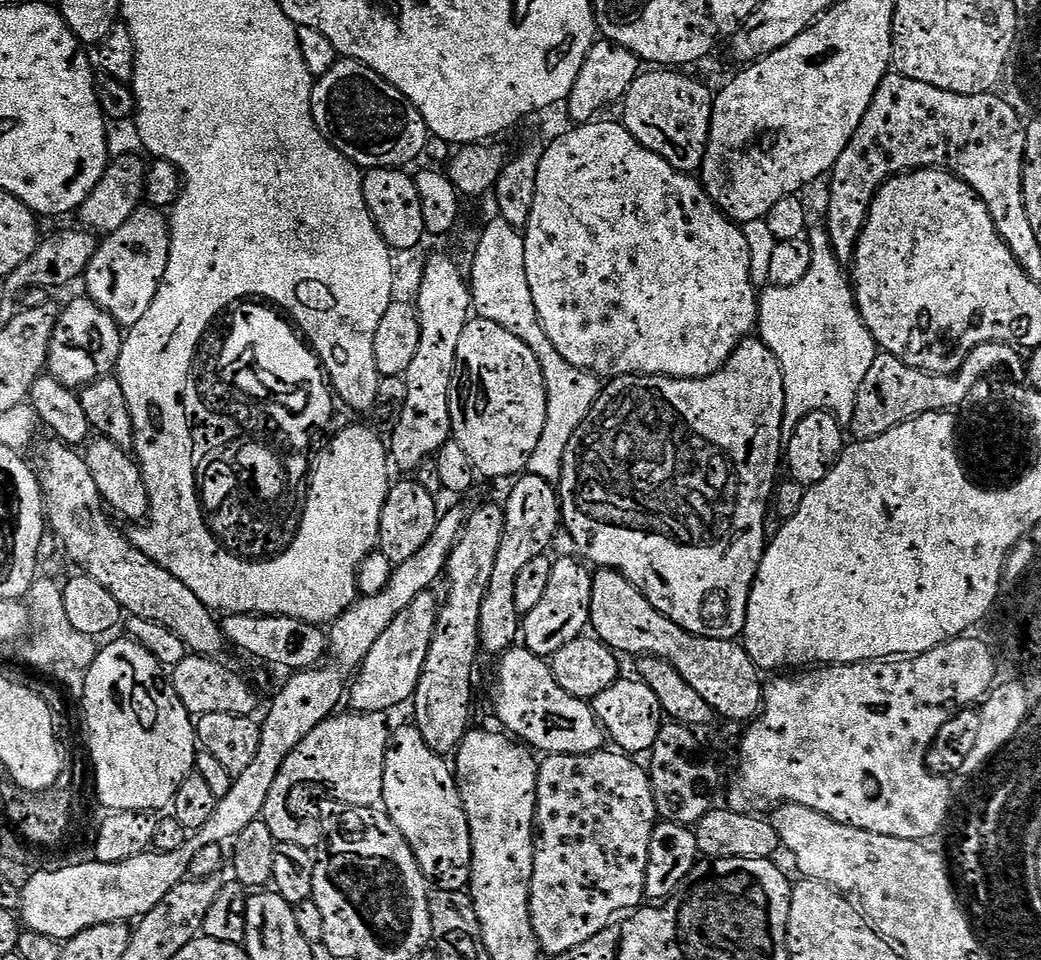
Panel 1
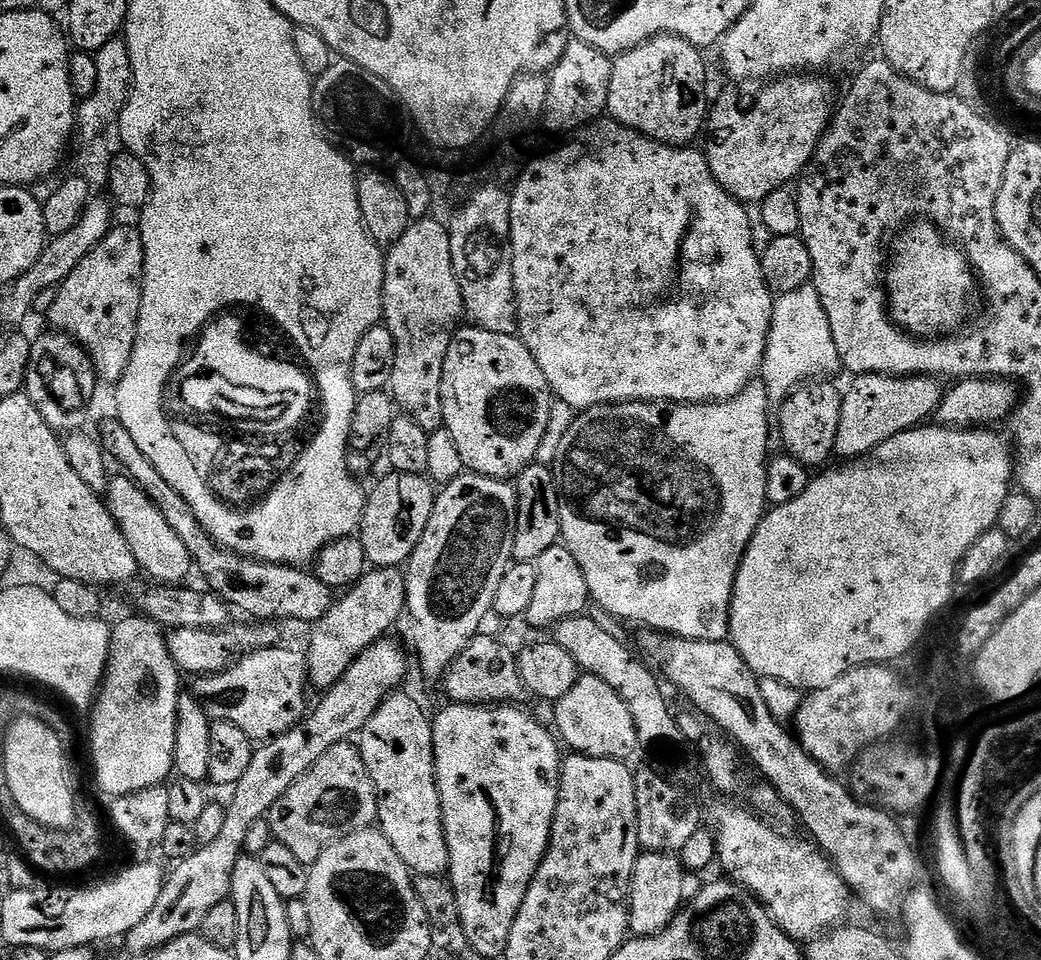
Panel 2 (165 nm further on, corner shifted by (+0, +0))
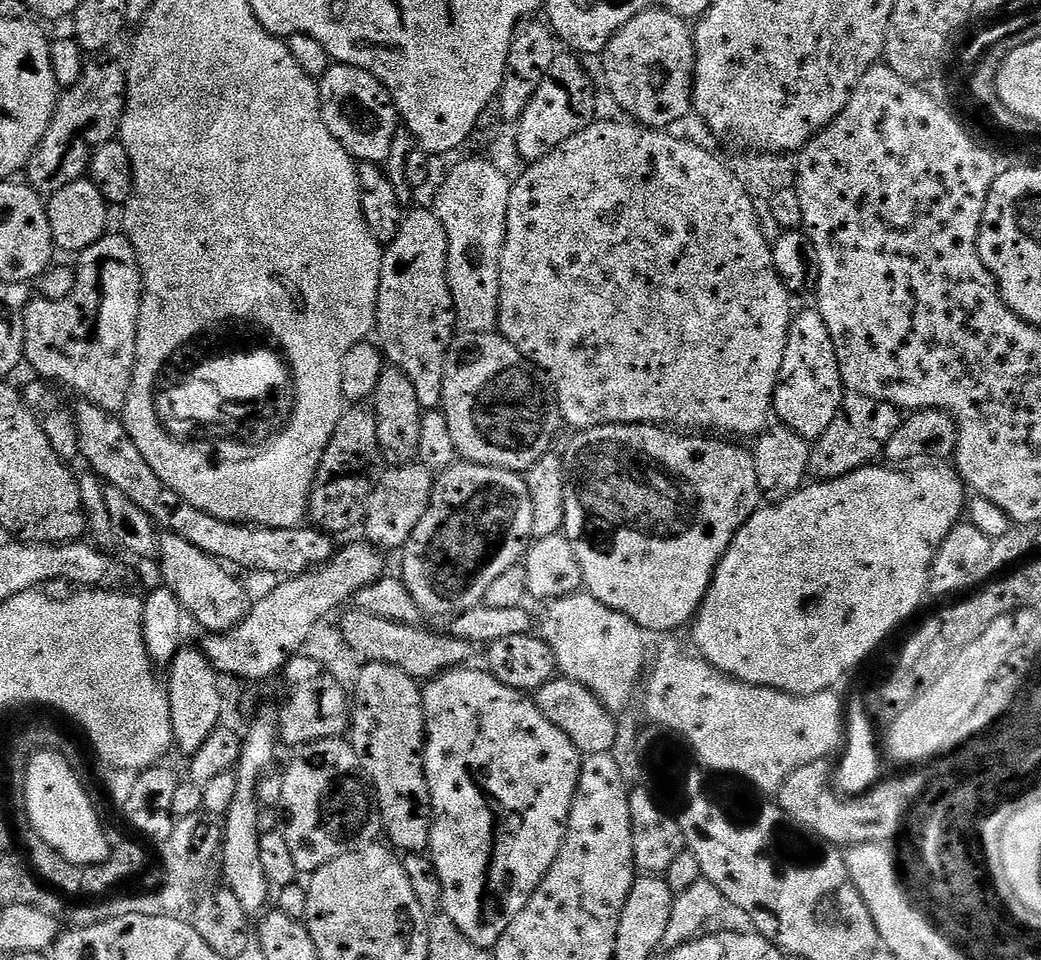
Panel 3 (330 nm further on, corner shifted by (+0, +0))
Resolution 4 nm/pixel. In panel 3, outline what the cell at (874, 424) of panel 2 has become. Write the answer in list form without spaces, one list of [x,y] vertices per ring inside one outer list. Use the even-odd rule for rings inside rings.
[[[855,394],[845,395],[838,418],[834,418],[826,434],[812,444],[809,473],[817,481],[833,480],[859,468],[869,467],[875,461],[872,459],[883,453],[884,445],[890,442],[890,438],[894,438],[894,430],[898,430],[901,419],[901,409],[892,404]]]

